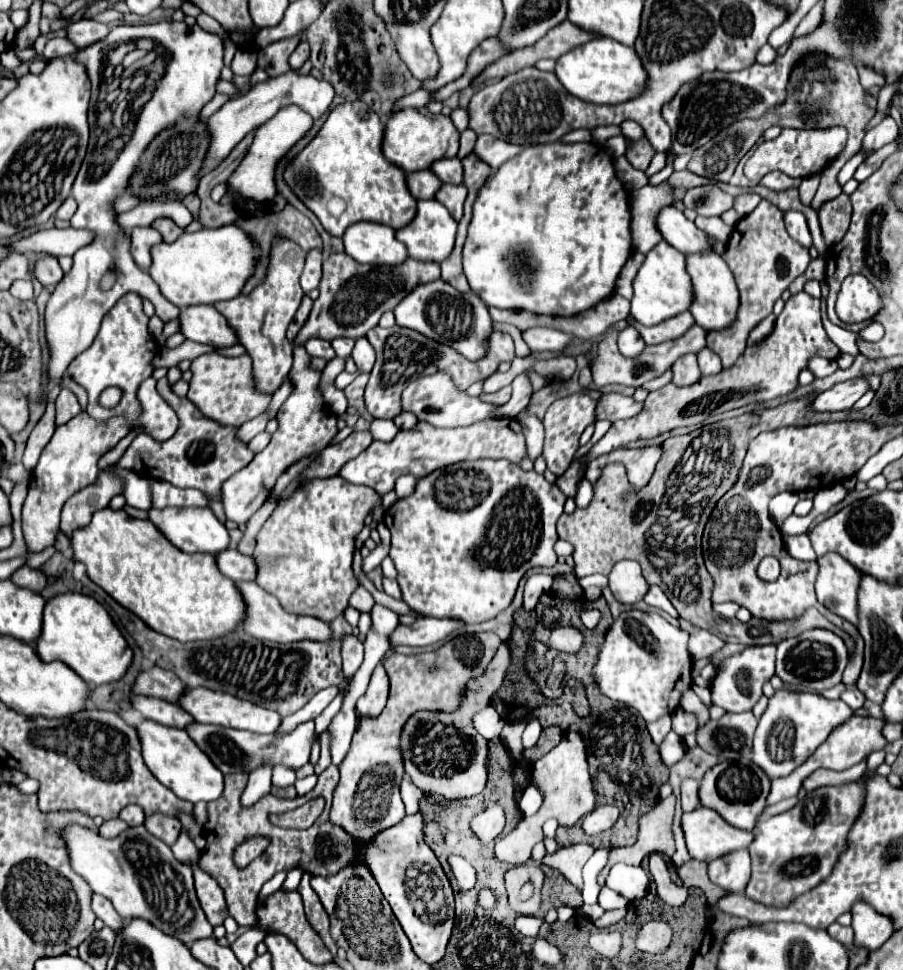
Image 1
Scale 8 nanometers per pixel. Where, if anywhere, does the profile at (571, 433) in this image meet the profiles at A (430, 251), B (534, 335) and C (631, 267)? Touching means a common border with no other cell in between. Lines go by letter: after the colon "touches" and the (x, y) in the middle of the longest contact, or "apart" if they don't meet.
A: apart
B: apart
C: apart

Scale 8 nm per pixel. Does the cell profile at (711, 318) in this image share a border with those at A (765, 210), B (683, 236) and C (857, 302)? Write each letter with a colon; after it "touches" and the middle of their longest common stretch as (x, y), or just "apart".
A: touches (738, 295)
B: touches (697, 251)
C: apart

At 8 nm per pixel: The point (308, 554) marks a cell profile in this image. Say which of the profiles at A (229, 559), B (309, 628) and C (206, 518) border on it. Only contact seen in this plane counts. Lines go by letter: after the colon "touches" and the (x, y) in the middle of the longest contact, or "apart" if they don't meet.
A: touches (254, 567)
B: touches (286, 610)
C: apart

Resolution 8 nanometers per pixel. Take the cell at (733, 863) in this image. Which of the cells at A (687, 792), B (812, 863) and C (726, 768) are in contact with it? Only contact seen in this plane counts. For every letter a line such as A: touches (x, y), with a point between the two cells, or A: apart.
A: apart
B: touches (750, 870)
C: apart

